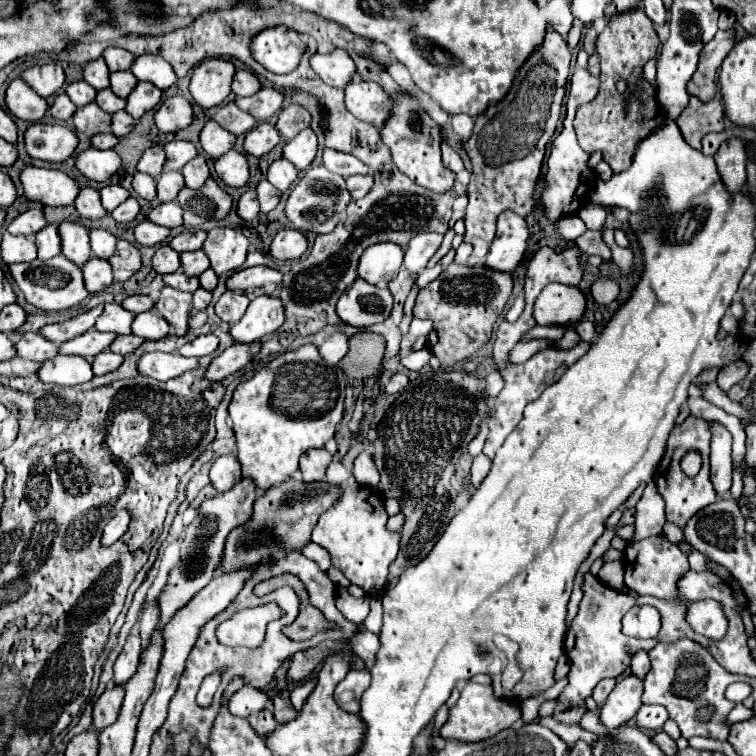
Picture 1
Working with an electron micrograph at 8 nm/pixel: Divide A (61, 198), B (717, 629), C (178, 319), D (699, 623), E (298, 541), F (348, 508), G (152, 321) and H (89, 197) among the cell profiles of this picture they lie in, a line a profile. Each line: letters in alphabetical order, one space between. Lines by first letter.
A
B D
C
E
F
G
H

